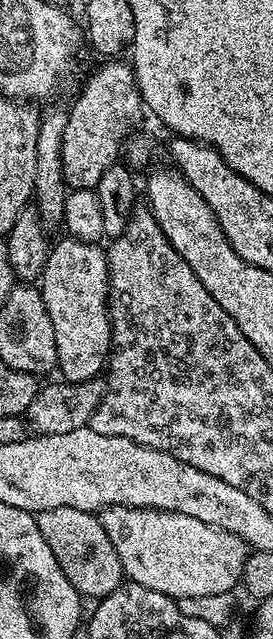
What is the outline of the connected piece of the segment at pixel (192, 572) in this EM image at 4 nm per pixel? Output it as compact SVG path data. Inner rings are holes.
M111 504L100 512L108 542L116 546L127 581L148 586L178 601L189 596L233 593L246 565L248 545L236 534L205 524L188 514L160 508Z

